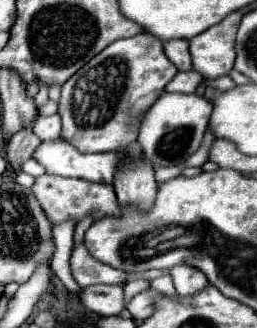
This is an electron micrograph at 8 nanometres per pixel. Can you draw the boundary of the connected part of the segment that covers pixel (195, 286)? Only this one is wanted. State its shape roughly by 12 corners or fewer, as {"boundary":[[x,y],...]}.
{"boundary":[[171,268],[179,296],[203,290],[209,284],[201,270]]}

